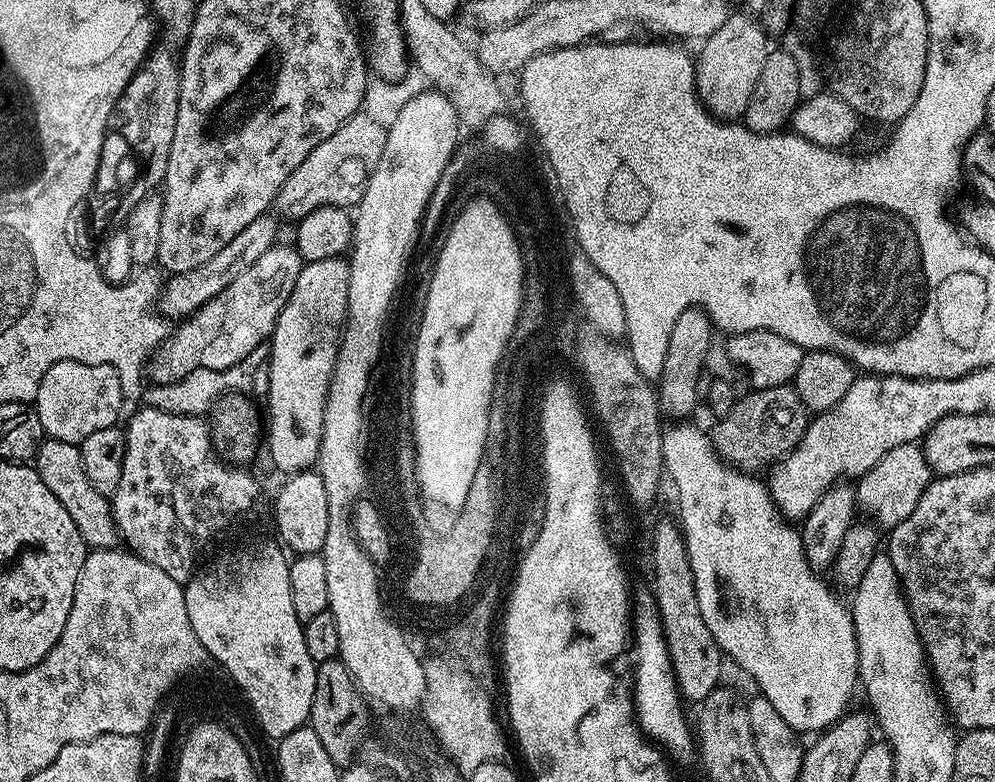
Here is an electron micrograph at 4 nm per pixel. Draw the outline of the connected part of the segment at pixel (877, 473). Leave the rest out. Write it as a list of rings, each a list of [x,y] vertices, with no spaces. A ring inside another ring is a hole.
[[[919,443],[894,446],[890,454],[883,456],[868,473],[859,477],[855,485],[859,511],[863,515],[865,512],[868,515],[865,517],[871,518],[881,529],[897,528],[902,522],[906,522],[906,518],[910,518],[910,514],[914,514],[918,498],[922,498],[933,479],[932,467],[928,464],[924,449]]]

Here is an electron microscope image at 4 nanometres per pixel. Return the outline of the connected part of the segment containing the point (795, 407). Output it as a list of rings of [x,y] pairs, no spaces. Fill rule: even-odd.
[[[792,384],[757,388],[748,390],[745,396],[743,393],[732,409],[717,419],[720,421],[710,428],[710,439],[725,464],[745,474],[756,474],[759,468],[767,469],[792,453],[806,434],[809,419],[808,407],[798,398]]]

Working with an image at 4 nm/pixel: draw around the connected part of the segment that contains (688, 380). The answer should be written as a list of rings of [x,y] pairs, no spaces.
[[[687,308],[674,322],[674,330],[670,330],[668,347],[663,349],[658,381],[658,399],[661,413],[665,417],[688,418],[698,407],[697,385],[701,372],[705,371],[704,359],[712,348],[712,332],[714,325],[703,308]]]

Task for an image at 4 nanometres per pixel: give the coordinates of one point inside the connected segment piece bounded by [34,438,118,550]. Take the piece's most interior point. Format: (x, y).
(59, 464)

